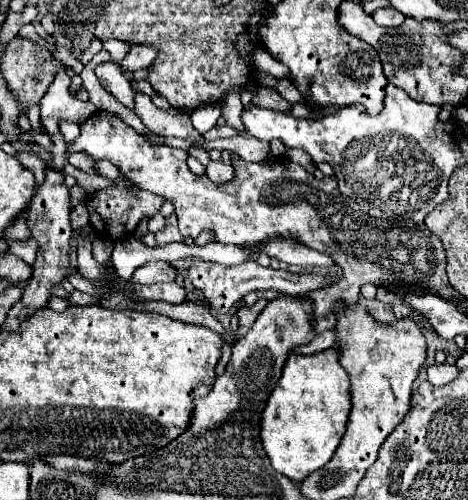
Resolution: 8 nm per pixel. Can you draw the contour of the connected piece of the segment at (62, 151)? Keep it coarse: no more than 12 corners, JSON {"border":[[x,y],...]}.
{"border":[[61,65],[39,103],[41,123],[53,141],[55,169],[63,169],[67,145],[61,121],[83,123],[97,111],[69,91]]}

